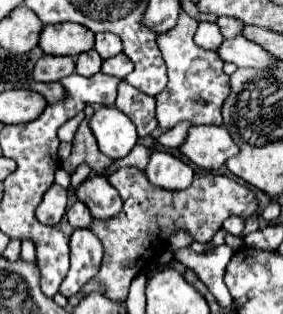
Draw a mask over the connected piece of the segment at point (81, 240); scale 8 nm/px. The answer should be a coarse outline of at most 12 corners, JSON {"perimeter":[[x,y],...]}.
{"perimeter":[[90,230],[70,236],[70,272],[60,294],[74,296],[100,270]]}

